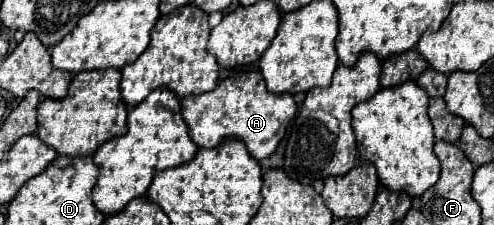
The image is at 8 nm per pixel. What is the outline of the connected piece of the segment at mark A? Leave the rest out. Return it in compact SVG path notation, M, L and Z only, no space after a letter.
M242 72L218 82L216 90L198 94L196 98L184 98L182 118L188 126L190 138L200 148L216 148L222 140L236 138L246 144L252 158L268 158L286 134L286 128L296 116L296 102L292 94L270 94L260 72Z

